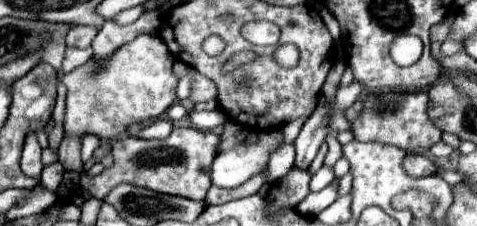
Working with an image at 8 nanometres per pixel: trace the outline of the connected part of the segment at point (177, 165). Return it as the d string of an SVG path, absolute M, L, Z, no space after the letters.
M175 128L165 140L121 140L121 144L113 144L115 164L111 168L105 168L95 178L87 178L87 174L83 172L81 188L87 190L93 198L103 200L109 190L113 190L121 182L127 182L161 194L201 202L205 200L205 194L211 188L209 166L215 158L217 144L219 136L193 128Z

